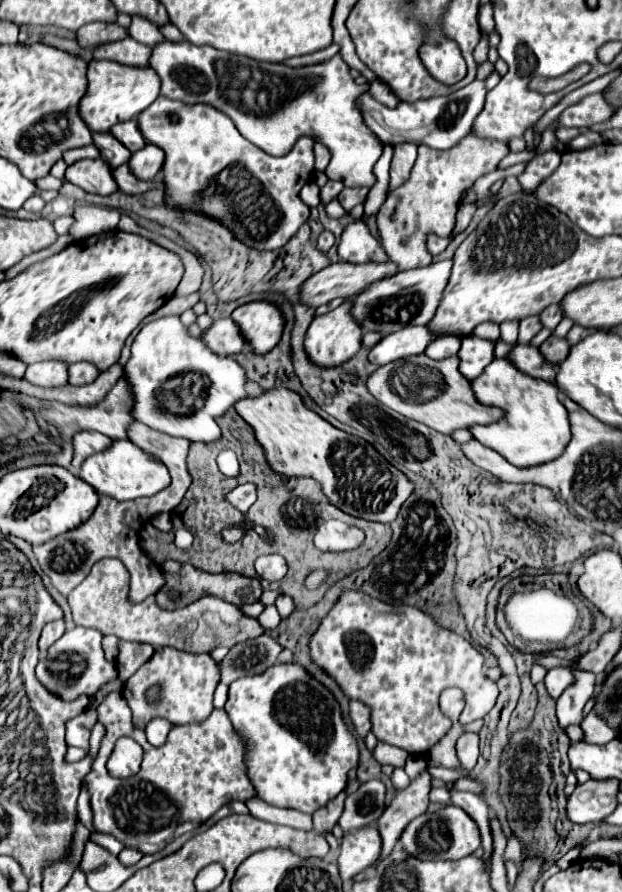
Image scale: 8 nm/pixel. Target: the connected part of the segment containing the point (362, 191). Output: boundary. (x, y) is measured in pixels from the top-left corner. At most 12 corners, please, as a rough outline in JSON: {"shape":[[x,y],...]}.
{"shape":[[344,188],[338,200],[346,212],[362,204],[368,188]]}

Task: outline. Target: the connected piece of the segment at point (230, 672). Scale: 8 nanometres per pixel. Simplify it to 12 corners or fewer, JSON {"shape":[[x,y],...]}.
{"shape":[[268,634],[234,644],[218,662],[220,684],[264,672],[282,646]]}

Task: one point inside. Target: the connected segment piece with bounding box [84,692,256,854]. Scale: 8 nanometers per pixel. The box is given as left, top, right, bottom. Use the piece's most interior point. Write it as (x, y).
(200, 768)

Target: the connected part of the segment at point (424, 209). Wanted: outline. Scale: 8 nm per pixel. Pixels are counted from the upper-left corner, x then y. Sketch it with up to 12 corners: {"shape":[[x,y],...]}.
{"shape":[[472,132],[450,150],[418,146],[406,184],[376,214],[402,268],[432,262],[460,198],[508,154]]}

